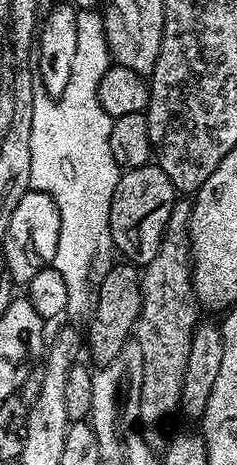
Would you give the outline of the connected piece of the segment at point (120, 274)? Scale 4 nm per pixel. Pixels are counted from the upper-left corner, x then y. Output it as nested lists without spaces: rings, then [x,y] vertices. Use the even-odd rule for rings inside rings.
[[[119,261],[104,276],[99,276],[98,286],[95,288],[94,306],[90,311],[88,335],[86,331],[86,351],[92,354],[96,365],[112,365],[117,362],[120,350],[129,346],[130,336],[133,334],[136,318],[140,316],[142,292],[140,292],[141,272],[127,261]]]

